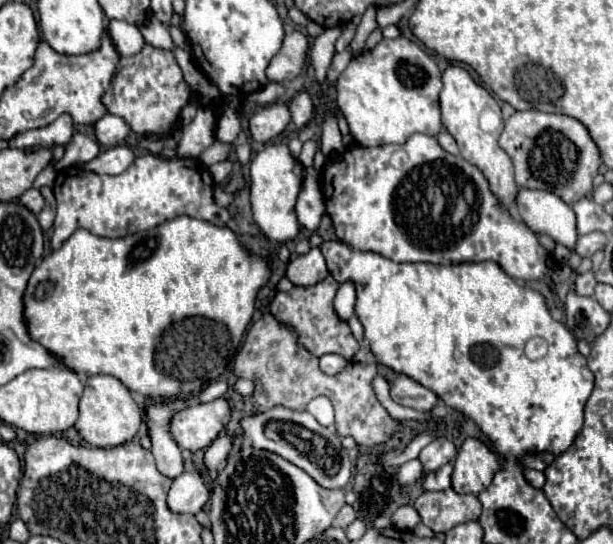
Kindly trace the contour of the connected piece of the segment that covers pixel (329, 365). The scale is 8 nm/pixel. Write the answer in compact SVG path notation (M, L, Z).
M325 354L319 358L319 362L321 362L321 370L325 374L339 374L347 366L347 360L337 354Z

